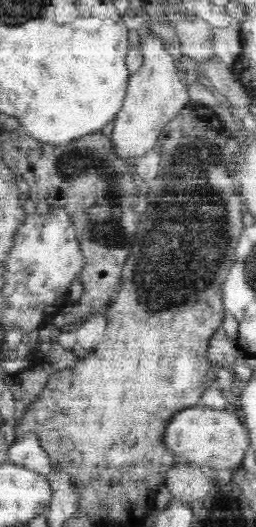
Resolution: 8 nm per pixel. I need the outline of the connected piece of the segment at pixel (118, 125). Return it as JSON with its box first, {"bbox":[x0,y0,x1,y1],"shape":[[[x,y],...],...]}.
{"bbox":[109,35,190,161],"shape":[[[142,35],[141,47],[145,56],[144,65],[131,75],[126,99],[113,119],[114,127],[109,135],[114,156],[124,161],[149,153],[170,117],[174,117],[190,100],[187,87],[182,85],[176,74],[173,57],[165,51],[161,41],[154,35]]]}

